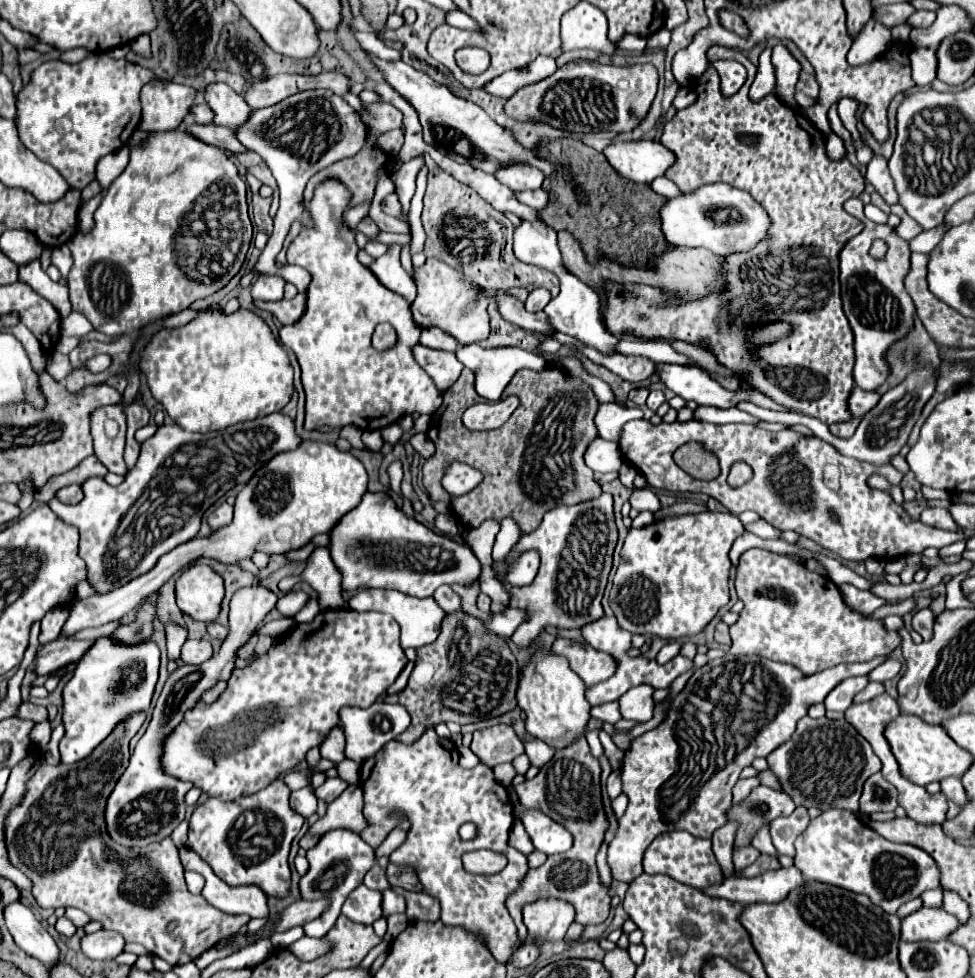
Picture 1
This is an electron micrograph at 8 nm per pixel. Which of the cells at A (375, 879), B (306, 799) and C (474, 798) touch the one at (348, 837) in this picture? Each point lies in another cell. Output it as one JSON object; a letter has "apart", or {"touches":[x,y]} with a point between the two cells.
{"A":{"touches":[367,871]},"B":"apart","C":{"touches":[365,841]}}

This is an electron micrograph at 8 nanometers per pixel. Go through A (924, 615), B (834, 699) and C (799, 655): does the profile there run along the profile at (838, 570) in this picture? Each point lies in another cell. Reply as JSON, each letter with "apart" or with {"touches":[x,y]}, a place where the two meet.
{"A":"apart","B":"apart","C":{"touches":[832,580]}}

